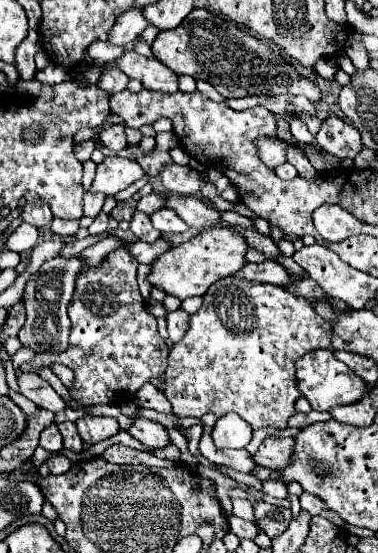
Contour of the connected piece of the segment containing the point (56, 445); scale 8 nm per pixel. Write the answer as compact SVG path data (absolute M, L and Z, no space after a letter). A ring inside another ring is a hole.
M54 424L48 426L48 428L42 432L42 436L40 436L40 446L42 446L44 450L52 452L52 454L56 454L56 452L62 450L62 436L60 436L60 432L58 432L58 428L56 428Z

